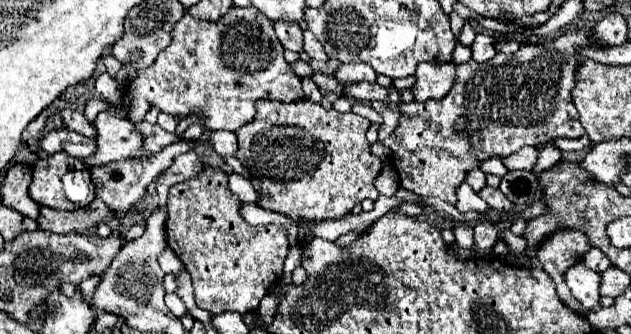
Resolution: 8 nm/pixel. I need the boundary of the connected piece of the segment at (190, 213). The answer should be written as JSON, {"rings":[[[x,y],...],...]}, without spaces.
{"rings":[[[210,166],[198,178],[174,184],[168,194],[168,220],[166,220],[168,246],[178,254],[178,258],[184,262],[184,268],[192,276],[196,304],[214,314],[222,314],[228,310],[246,314],[250,310],[256,310],[264,294],[282,276],[284,258],[290,248],[284,228],[276,224],[250,226],[240,214],[240,208],[242,208],[240,198],[228,188],[228,174],[222,172],[220,168]]]}

